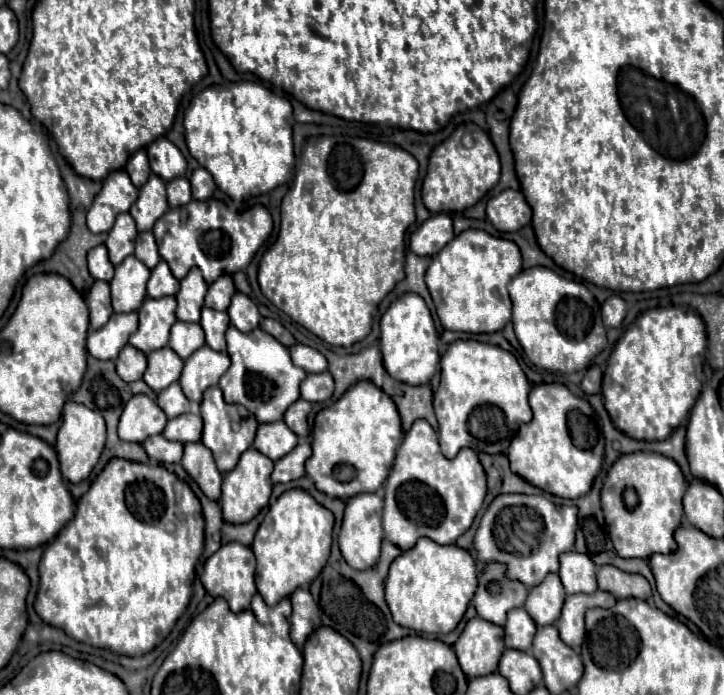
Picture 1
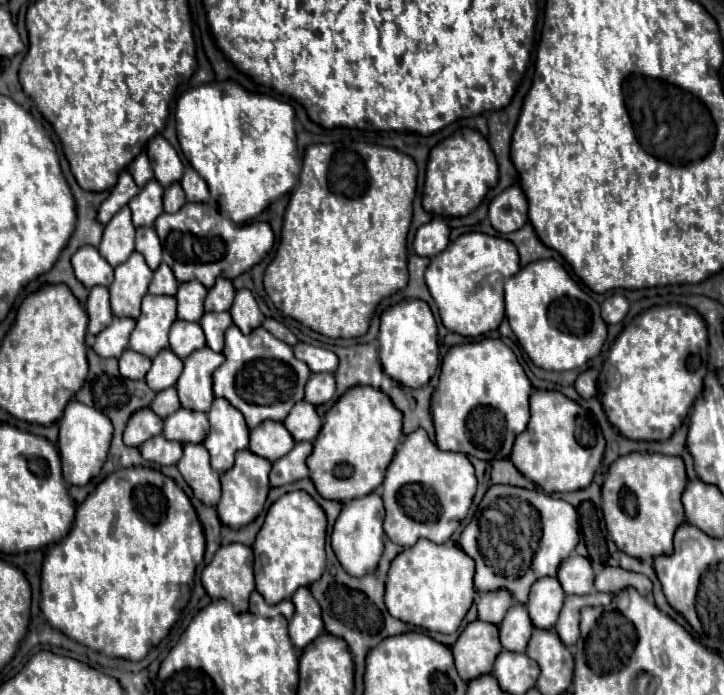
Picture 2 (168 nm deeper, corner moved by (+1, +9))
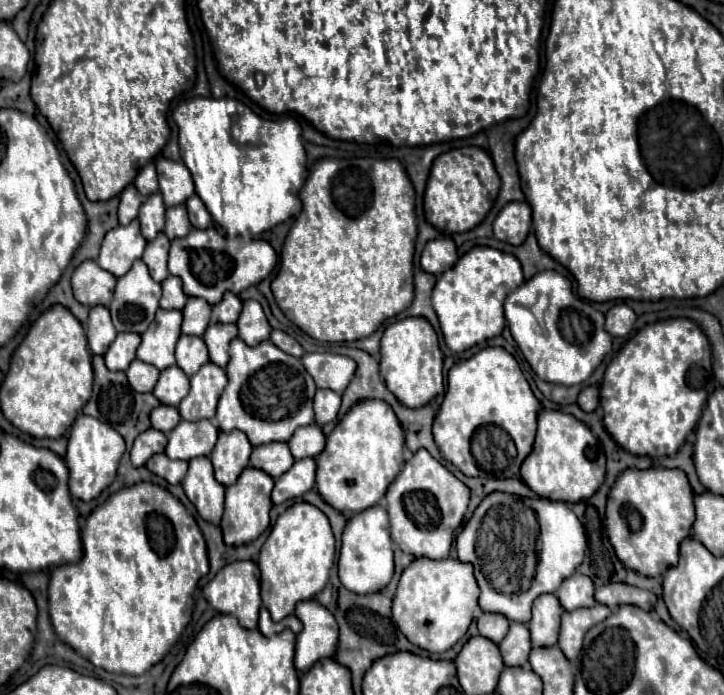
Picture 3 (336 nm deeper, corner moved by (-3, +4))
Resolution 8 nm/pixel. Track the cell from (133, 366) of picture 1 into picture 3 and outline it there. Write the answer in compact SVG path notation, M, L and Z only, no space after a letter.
M134 360L130 364L130 368L126 370L126 376L128 376L128 384L136 392L152 392L158 382L160 372L152 364L146 364L142 360Z

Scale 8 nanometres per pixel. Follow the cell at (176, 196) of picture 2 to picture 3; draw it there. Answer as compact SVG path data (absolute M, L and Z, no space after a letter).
M184 204L166 210L166 228L164 228L164 232L170 240L184 238L190 232L190 220L188 220L188 212L186 212Z

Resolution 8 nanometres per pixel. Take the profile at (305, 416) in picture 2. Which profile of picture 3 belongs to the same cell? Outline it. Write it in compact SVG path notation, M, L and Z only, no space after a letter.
M308 424L308 428L298 428L288 442L288 448L294 456L294 460L300 460L304 456L316 458L324 450L324 434L316 424Z

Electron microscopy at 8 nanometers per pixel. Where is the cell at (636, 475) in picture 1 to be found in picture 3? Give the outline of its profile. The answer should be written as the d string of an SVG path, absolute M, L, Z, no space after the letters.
M628 468L620 474L608 494L606 532L618 560L642 576L662 576L678 564L678 546L690 536L694 516L694 492L682 470Z

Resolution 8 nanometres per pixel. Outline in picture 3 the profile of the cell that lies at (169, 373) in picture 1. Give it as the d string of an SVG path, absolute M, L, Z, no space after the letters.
M170 366L160 372L160 380L152 394L166 406L178 406L188 394L188 376L184 376L178 366Z

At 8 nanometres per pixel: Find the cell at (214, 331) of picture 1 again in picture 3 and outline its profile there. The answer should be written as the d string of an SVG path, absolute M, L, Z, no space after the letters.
M210 324L208 332L204 334L204 342L208 346L210 362L214 362L220 368L226 368L226 364L228 364L228 344L236 336L238 336L236 324Z

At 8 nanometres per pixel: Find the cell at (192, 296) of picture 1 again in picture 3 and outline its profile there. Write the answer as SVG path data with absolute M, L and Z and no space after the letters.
M188 298L182 314L184 314L184 322L182 322L184 334L202 336L206 332L208 320L210 320L210 304L206 300Z

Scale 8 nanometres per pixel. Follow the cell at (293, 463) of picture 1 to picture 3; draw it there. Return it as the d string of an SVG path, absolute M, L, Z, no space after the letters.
M314 458L296 460L292 464L292 468L288 472L284 472L284 476L280 476L280 480L276 480L274 490L272 490L272 502L282 504L286 500L300 498L304 492L312 490L314 472L316 472Z

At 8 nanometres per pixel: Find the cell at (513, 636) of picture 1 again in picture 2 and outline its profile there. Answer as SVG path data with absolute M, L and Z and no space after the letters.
M514 603L504 621L498 625L500 629L500 641L502 641L502 647L506 651L524 651L524 647L528 645L528 639L532 635L532 619L528 615L528 609L526 605L522 603Z

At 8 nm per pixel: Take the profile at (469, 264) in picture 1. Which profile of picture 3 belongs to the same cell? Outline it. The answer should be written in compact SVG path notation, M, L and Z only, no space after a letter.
M486 246L472 248L448 272L440 274L432 292L432 306L446 346L452 352L464 352L488 338L502 334L506 324L502 312L504 298L508 296L508 290L516 290L522 282L524 276L520 262L512 254Z

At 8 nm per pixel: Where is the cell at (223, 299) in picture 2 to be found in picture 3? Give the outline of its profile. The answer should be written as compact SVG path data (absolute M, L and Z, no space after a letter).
M228 292L228 296L224 296L224 300L216 306L212 306L212 322L220 322L220 324L230 324L230 322L236 322L238 316L240 316L240 310L242 310L242 300Z

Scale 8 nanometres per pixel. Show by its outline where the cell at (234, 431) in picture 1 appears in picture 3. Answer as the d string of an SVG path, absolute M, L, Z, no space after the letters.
M220 432L216 448L210 454L216 480L222 486L232 486L242 474L242 470L250 466L250 452L252 444L244 436L244 432Z

